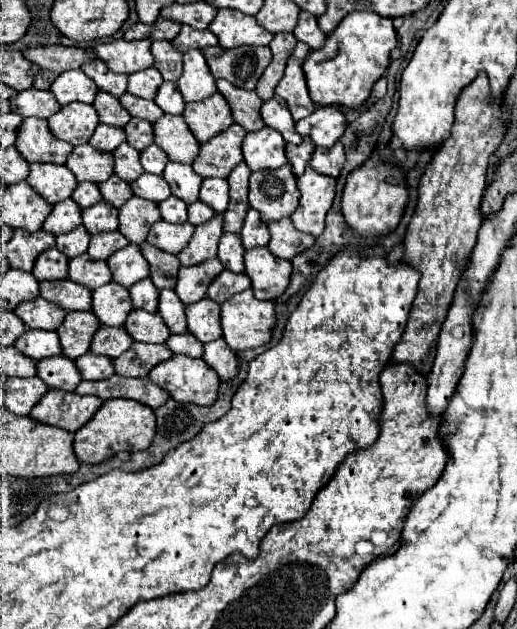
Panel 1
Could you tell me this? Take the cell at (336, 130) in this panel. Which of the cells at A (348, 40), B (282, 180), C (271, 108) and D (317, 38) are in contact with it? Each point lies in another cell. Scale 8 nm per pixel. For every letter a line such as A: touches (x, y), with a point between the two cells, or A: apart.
A: touches (328, 105)
B: apart
C: touches (296, 131)
D: apart

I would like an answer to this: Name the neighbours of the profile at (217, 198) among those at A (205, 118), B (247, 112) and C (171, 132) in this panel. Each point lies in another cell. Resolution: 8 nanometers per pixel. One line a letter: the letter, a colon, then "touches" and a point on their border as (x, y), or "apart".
A: apart
B: apart
C: apart

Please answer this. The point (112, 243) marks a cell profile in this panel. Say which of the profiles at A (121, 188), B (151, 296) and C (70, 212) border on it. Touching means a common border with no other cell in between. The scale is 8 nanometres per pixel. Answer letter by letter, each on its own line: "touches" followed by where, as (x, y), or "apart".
A: apart
B: apart
C: apart

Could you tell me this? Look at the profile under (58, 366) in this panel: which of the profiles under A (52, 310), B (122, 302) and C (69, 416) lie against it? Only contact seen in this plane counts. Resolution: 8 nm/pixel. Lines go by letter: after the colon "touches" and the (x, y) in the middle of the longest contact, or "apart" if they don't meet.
A: apart
B: apart
C: touches (62, 390)

